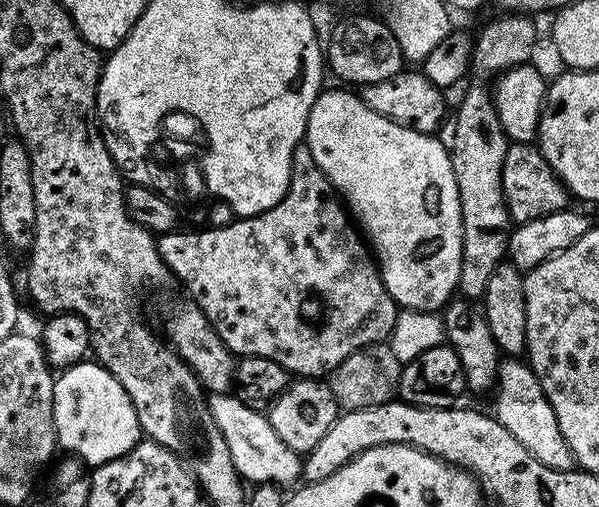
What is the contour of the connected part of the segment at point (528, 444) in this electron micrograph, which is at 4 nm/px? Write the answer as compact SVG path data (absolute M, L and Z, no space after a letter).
M507 358L500 363L499 378L495 382L495 419L541 462L541 466L549 466L553 470L568 471L572 467L571 451L557 426L557 418L553 414L553 406L549 406L549 398L541 390L541 382L537 382L535 371L530 364L519 358Z

